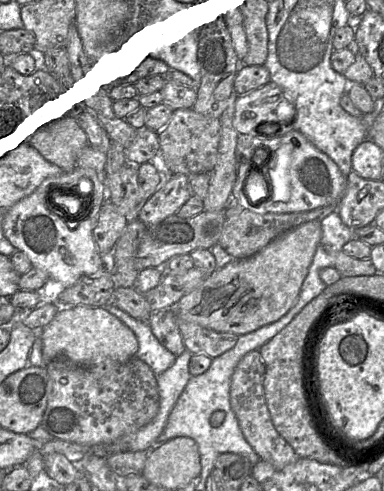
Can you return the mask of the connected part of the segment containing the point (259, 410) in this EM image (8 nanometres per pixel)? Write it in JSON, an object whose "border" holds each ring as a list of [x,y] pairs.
{"border":[[[252,350],[245,354],[237,364],[231,378],[230,404],[246,441],[261,460],[281,470],[296,462],[299,457],[274,428],[264,395],[264,377],[265,364],[259,350]]]}

